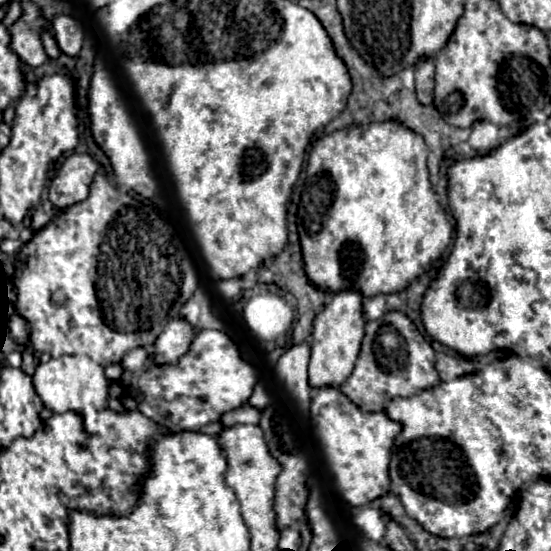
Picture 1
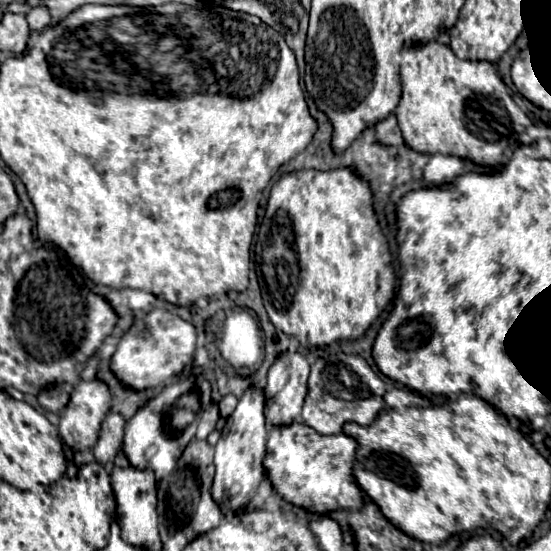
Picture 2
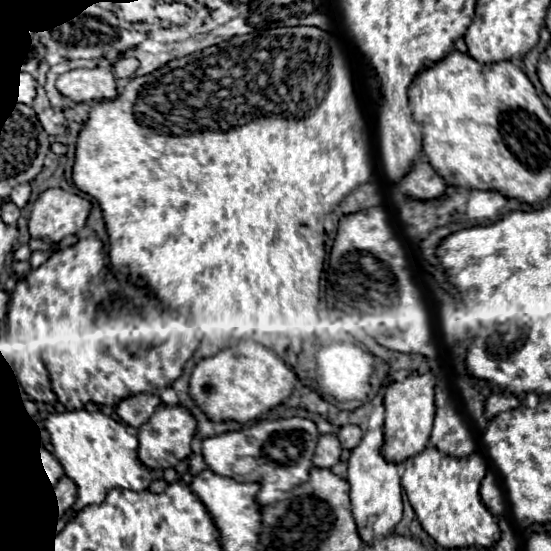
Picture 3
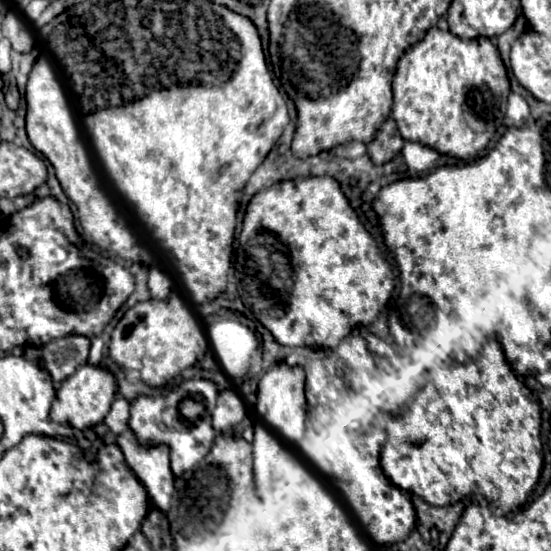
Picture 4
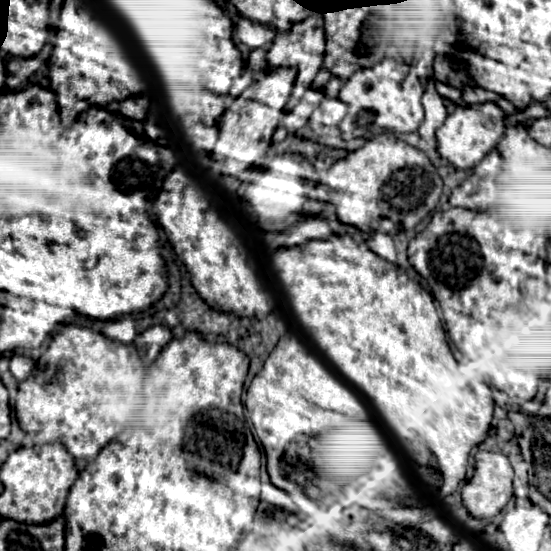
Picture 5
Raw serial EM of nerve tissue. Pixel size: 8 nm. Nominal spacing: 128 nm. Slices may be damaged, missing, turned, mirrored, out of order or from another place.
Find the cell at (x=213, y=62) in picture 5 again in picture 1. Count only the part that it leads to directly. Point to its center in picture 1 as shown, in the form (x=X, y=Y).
(x=351, y=446)

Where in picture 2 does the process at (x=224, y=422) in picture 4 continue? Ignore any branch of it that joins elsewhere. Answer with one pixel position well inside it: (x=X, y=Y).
(x=209, y=421)

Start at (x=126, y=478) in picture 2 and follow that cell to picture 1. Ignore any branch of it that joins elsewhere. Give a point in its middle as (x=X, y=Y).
(x=252, y=474)

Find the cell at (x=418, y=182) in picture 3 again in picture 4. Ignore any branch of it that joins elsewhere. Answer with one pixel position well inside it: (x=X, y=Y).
(x=386, y=145)

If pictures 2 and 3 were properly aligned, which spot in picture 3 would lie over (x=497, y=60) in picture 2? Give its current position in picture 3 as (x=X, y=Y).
(x=522, y=52)

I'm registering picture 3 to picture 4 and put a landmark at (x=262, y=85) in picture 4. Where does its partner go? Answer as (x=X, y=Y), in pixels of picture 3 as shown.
(x=342, y=121)

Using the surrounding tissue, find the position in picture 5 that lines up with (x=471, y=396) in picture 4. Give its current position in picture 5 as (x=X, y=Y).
(x=106, y=78)

